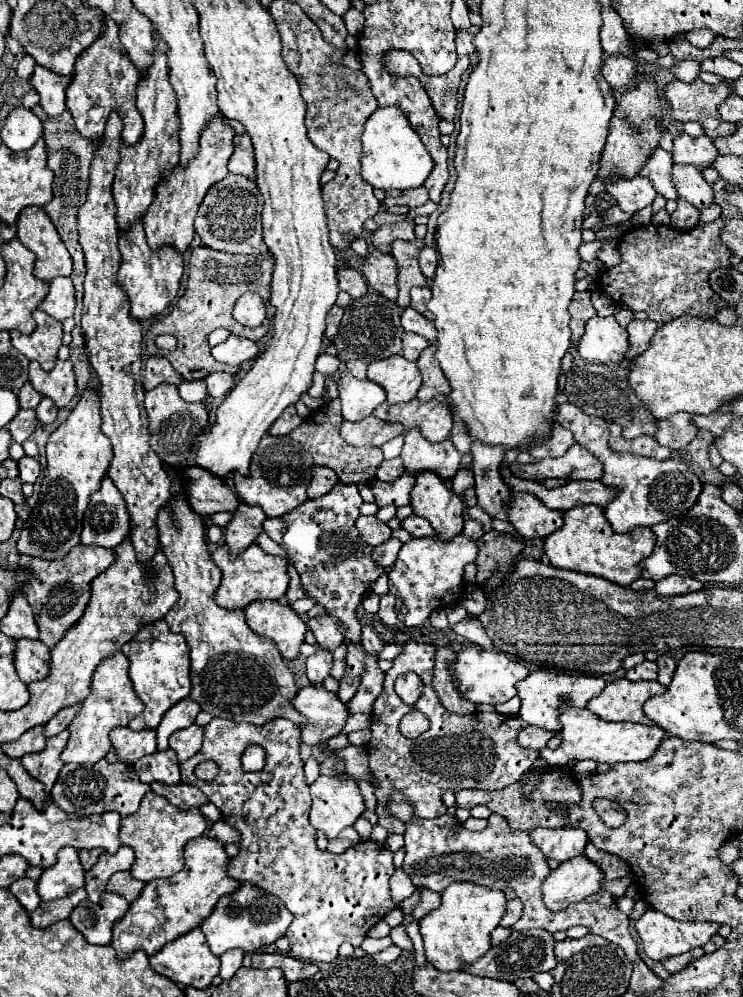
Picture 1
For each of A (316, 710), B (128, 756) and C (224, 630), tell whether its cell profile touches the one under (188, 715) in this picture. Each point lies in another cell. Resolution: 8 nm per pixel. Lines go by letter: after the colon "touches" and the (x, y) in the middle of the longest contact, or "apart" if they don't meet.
A: apart
B: touches (155, 740)
C: touches (196, 702)

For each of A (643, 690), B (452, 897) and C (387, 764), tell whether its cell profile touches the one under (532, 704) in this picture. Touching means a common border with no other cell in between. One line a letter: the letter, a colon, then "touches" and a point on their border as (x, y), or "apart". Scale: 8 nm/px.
A: touches (596, 695)
B: apart
C: touches (523, 718)

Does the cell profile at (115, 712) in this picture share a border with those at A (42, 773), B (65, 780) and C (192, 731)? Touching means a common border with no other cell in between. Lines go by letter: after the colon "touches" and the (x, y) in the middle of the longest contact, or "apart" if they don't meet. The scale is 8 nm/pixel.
A: touches (64, 747)
B: touches (85, 763)
C: apart

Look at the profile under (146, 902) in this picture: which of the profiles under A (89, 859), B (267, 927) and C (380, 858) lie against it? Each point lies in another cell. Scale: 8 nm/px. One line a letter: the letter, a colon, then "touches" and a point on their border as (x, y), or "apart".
A: apart
B: touches (218, 901)
C: touches (230, 875)

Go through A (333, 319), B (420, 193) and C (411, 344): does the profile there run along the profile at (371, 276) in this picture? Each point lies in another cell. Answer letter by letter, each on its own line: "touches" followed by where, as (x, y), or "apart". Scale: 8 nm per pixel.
A: apart
B: apart
C: apart

